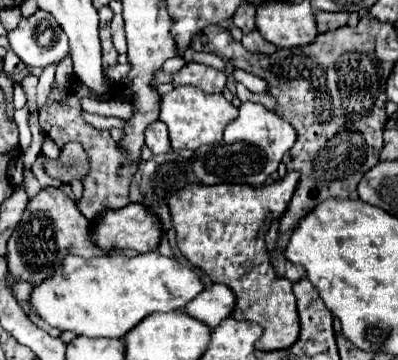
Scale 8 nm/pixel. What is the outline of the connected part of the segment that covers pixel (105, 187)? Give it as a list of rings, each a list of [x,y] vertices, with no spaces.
[[[75,79],[65,90],[57,88],[57,84],[53,84],[47,102],[49,106],[45,106],[47,114],[39,116],[39,124],[41,128],[47,132],[47,136],[56,142],[59,149],[62,150],[67,142],[79,142],[87,154],[89,160],[89,172],[83,178],[83,196],[79,200],[79,212],[87,218],[87,220],[95,220],[97,214],[101,214],[107,208],[123,208],[129,204],[129,182],[133,178],[133,174],[137,172],[139,162],[131,160],[109,136],[109,130],[97,130],[95,126],[91,126],[89,122],[83,120],[81,116],[81,98],[95,98],[95,92],[91,88],[87,88],[83,82]]]

